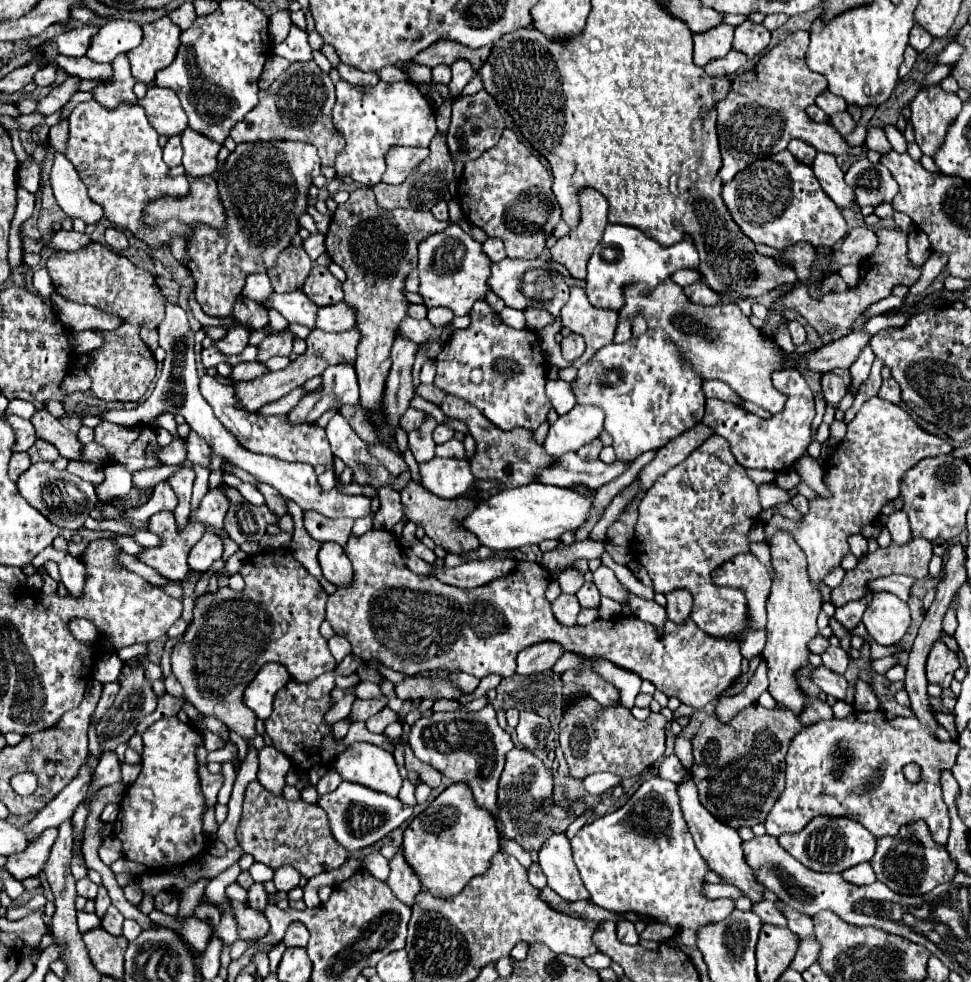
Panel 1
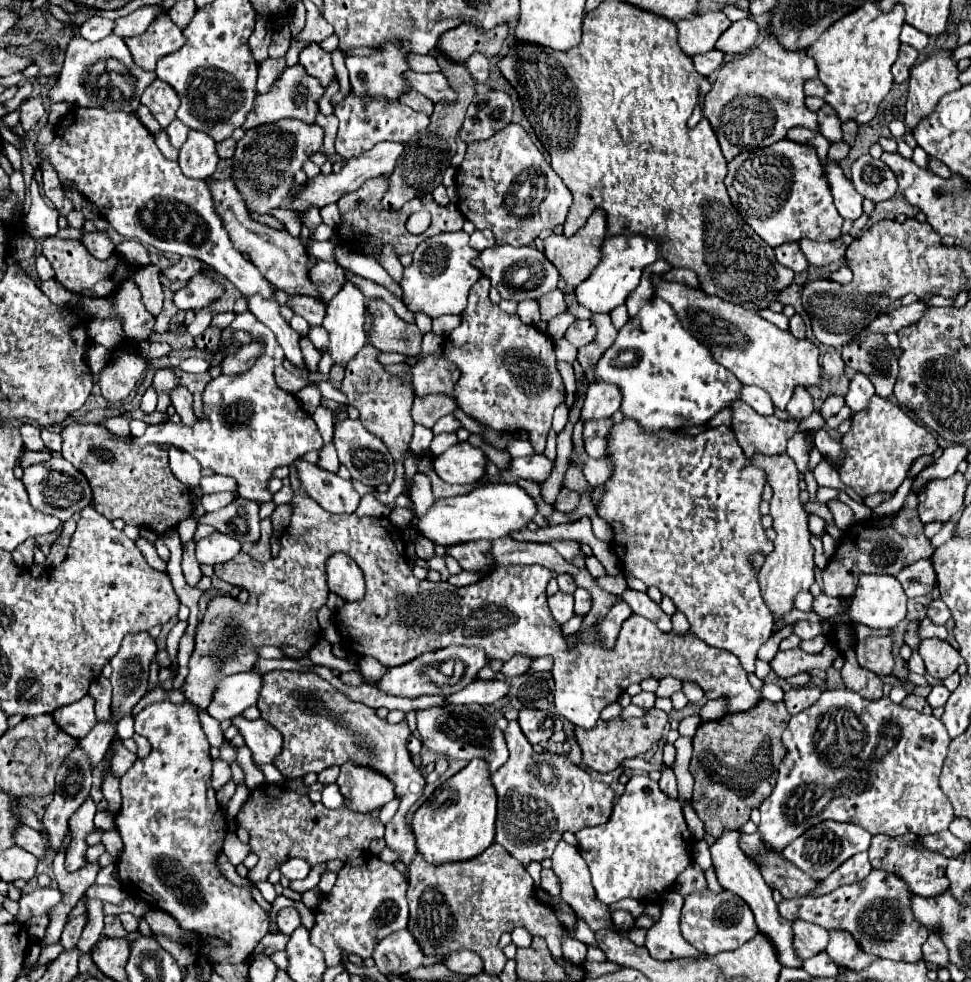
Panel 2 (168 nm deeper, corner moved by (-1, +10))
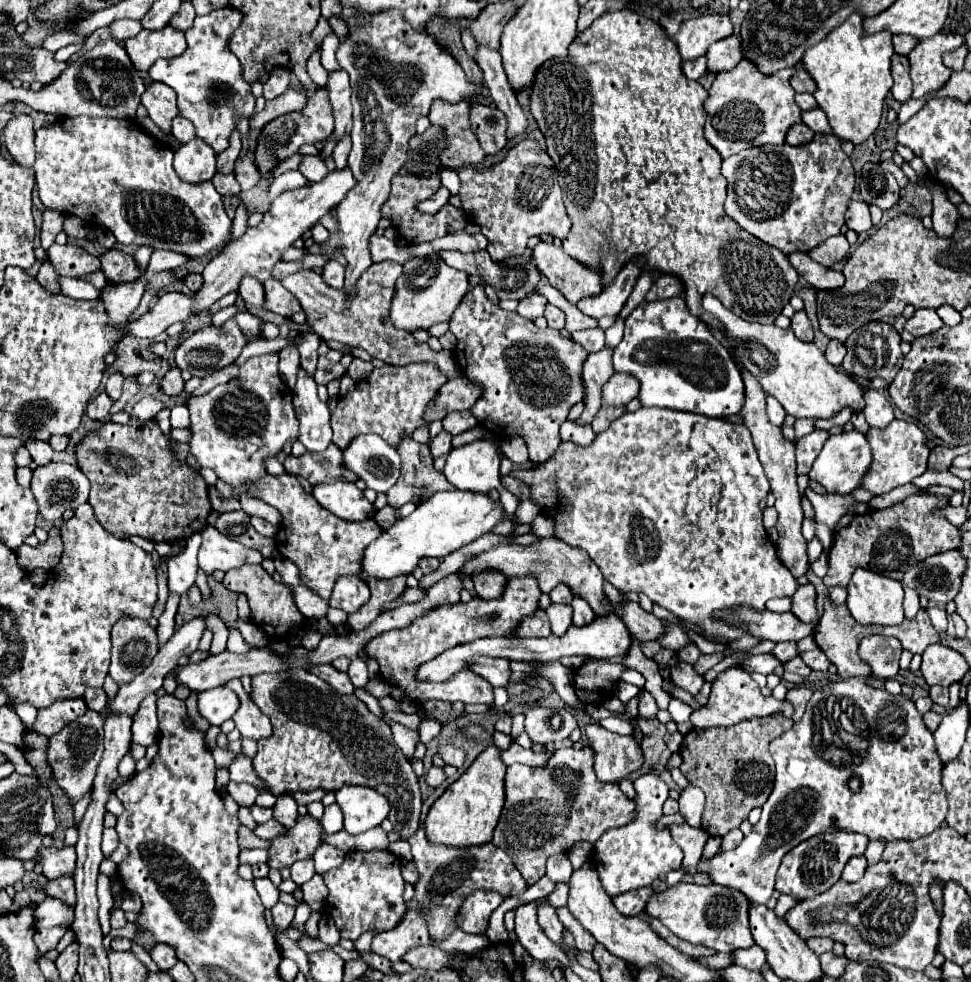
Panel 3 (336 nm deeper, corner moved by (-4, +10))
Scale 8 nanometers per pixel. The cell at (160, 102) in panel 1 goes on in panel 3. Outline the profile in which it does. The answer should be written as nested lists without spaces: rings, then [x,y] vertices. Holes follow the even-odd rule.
[[[152,82],[146,92],[142,94],[142,104],[148,110],[148,116],[156,122],[156,126],[162,132],[170,132],[172,128],[172,120],[174,116],[178,116],[178,108],[176,108],[176,94],[170,86],[160,84],[160,82]]]

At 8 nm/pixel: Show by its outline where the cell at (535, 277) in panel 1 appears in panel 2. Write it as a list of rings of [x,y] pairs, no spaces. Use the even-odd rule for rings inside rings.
[[[493,246],[489,250],[483,250],[479,254],[479,258],[473,260],[473,264],[485,274],[489,276],[493,288],[499,290],[503,300],[515,300],[521,302],[525,298],[541,298],[543,294],[547,294],[549,290],[557,288],[559,282],[559,274],[557,268],[545,260],[545,254],[541,250],[537,250],[535,246],[527,246],[527,248],[513,248],[513,246]]]

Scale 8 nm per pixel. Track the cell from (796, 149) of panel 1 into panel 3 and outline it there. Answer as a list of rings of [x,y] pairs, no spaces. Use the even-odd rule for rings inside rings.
[[[800,122],[800,124],[790,126],[790,130],[788,130],[788,134],[786,134],[786,144],[790,144],[790,146],[800,146],[800,144],[810,142],[812,136],[814,136],[814,132]]]

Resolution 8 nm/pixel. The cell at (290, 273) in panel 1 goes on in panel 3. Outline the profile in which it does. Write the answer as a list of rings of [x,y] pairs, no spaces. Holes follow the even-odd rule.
[[[382,262],[382,264],[372,264],[368,270],[364,270],[364,274],[358,278],[356,282],[356,296],[352,300],[348,298],[348,292],[342,288],[332,288],[328,286],[314,270],[302,270],[296,272],[292,276],[286,276],[282,280],[282,284],[298,298],[298,302],[302,304],[302,310],[308,316],[308,324],[312,326],[312,330],[322,338],[322,340],[336,340],[348,346],[358,346],[362,350],[366,350],[372,358],[378,358],[386,364],[396,364],[396,366],[406,366],[406,364],[414,364],[414,362],[436,362],[438,368],[448,376],[448,378],[456,378],[456,374],[460,374],[460,366],[456,366],[456,355],[448,350],[442,352],[434,352],[428,348],[428,344],[418,342],[410,332],[406,330],[398,330],[392,326],[390,322],[390,308],[392,296],[395,293],[396,278],[402,274],[402,266],[396,262]]]

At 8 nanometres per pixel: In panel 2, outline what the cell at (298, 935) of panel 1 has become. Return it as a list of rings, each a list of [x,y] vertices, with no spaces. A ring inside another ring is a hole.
[[[283,908],[277,916],[277,926],[283,934],[293,934],[293,930],[297,930],[297,926],[301,926],[299,912],[295,908]]]

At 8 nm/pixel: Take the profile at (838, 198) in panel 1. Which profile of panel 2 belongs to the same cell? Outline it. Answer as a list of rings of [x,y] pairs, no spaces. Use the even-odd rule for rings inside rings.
[[[829,160],[827,166],[825,166],[825,174],[827,174],[827,182],[831,186],[831,194],[835,198],[835,206],[839,210],[839,214],[843,218],[857,220],[863,214],[863,208],[861,208],[863,196],[857,194],[857,190],[853,188],[851,180],[845,178],[839,162]]]

